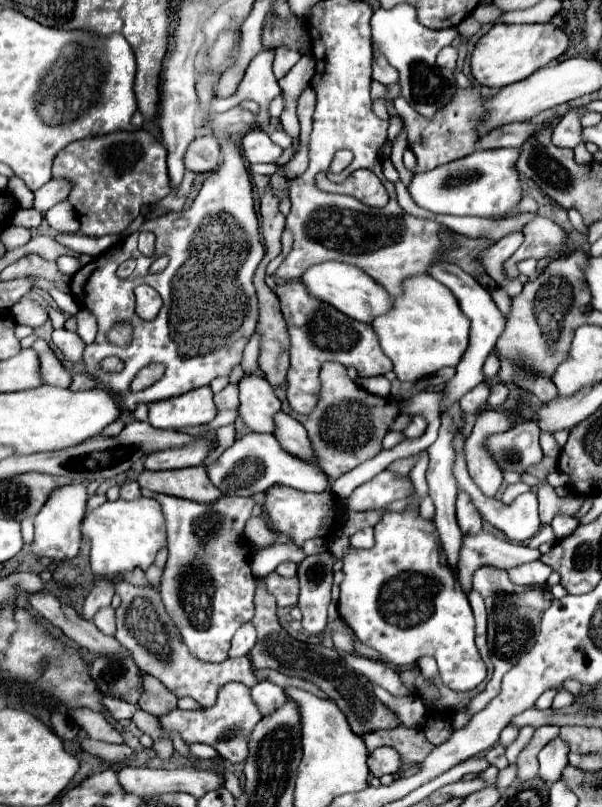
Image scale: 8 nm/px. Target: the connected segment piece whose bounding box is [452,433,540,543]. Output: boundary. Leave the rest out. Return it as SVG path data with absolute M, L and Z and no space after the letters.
M456 433L454 437L454 449L456 449L456 459L454 459L454 477L456 477L456 485L458 485L458 491L460 493L468 493L468 497L472 499L472 503L476 505L478 513L482 515L484 521L488 521L492 527L500 529L510 541L516 541L516 543L524 543L526 539L530 539L538 529L540 529L540 519L538 519L538 499L536 499L536 493L524 493L520 495L512 505L504 505L502 501L496 501L496 499L486 499L480 489L472 483L468 471L466 471L466 459L464 459L464 437L460 433Z

